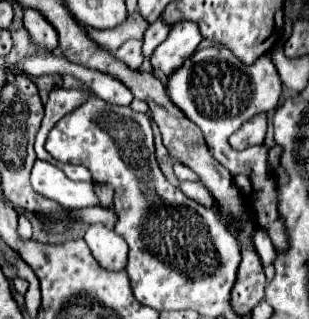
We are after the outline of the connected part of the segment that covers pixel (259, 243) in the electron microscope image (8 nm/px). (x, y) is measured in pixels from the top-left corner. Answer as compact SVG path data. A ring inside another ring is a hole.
M256 230L254 233L254 246L264 267L274 262L276 252L265 230Z

